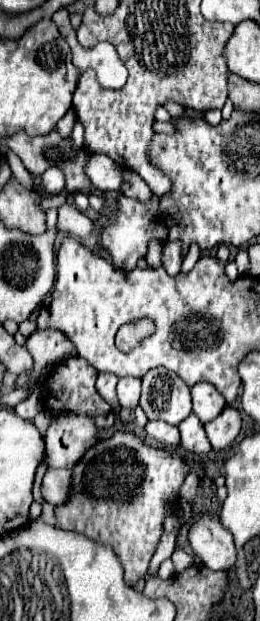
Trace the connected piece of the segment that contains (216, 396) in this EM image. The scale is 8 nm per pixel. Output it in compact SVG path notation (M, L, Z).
M198 383L198 385L194 385L190 389L190 393L192 393L194 413L200 417L202 423L212 421L226 407L226 399L222 399L218 389L214 385L210 385L210 383Z

